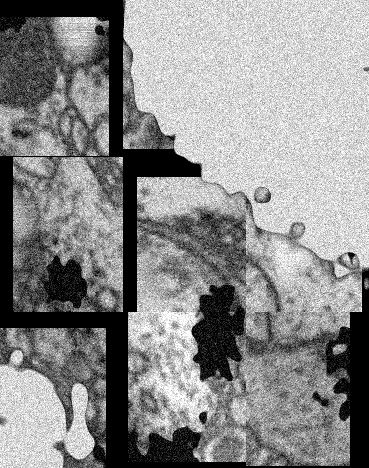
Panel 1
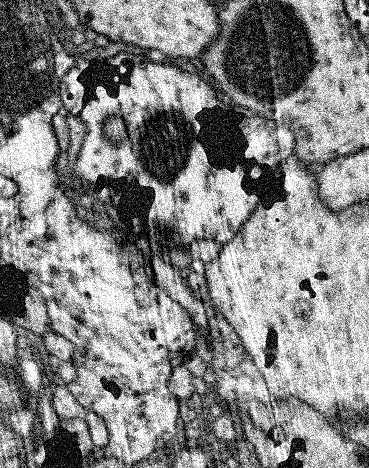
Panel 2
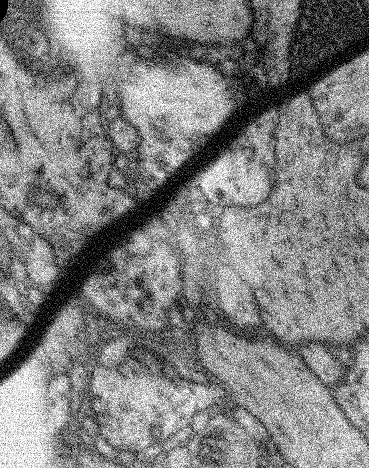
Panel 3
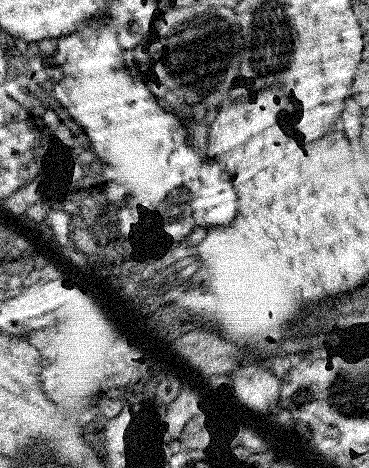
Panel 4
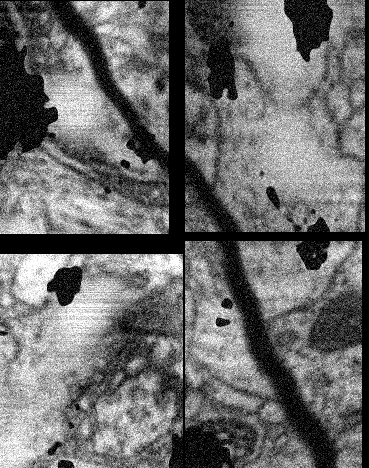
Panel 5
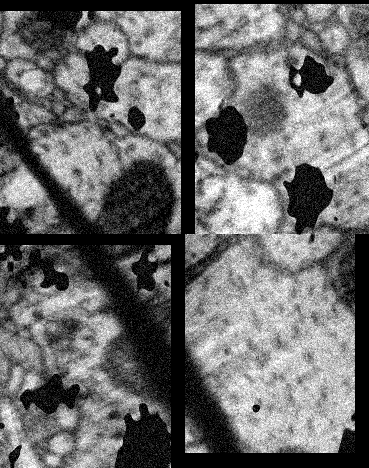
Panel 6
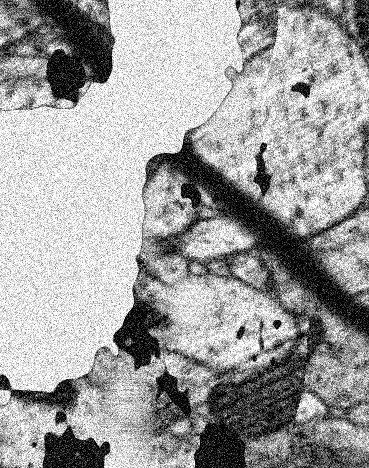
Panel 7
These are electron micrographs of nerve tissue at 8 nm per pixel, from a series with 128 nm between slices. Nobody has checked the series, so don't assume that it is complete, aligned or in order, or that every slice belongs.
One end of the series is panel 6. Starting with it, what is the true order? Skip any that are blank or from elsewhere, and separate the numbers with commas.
6, 2, 1, 3, 5, 4, 7

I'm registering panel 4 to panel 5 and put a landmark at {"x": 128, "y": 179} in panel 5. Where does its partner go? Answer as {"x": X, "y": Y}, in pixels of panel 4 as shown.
{"x": 115, "y": 261}

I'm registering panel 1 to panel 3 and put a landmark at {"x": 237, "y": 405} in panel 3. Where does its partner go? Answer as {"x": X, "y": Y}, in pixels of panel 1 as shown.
{"x": 244, "y": 402}

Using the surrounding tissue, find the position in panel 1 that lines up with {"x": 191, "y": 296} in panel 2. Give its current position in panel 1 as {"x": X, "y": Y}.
{"x": 241, "y": 266}

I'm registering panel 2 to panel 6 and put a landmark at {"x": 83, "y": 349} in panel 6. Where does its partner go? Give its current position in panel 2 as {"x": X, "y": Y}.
{"x": 64, "y": 307}

